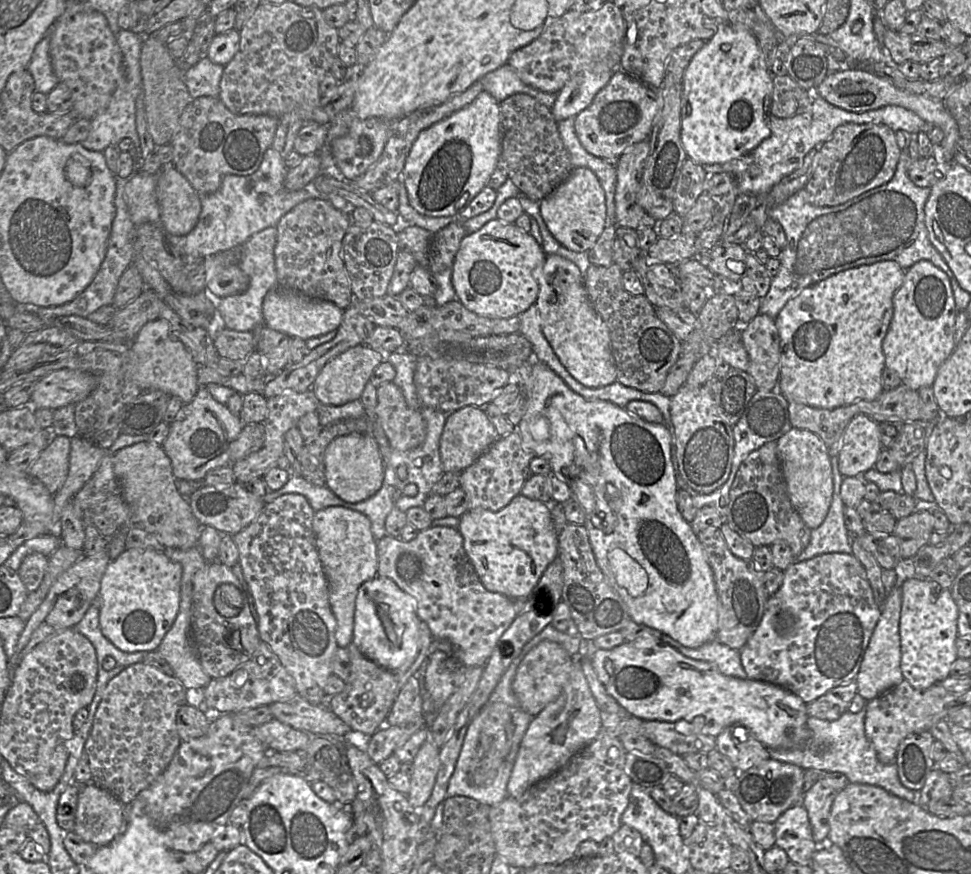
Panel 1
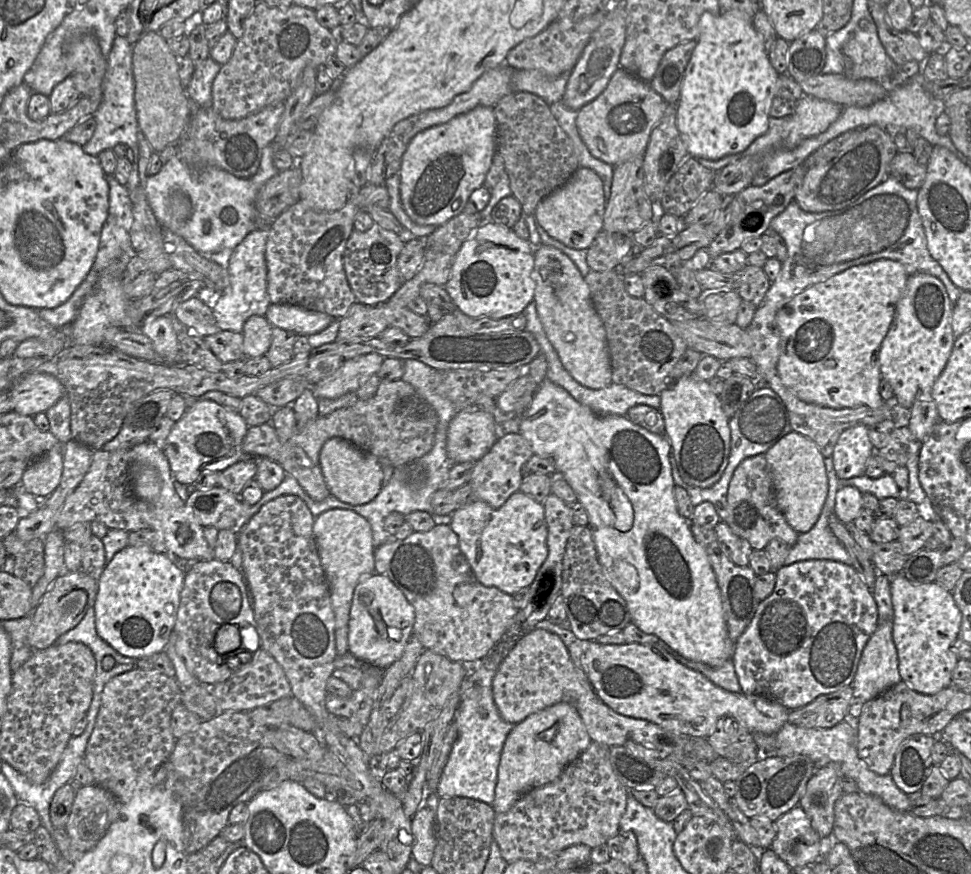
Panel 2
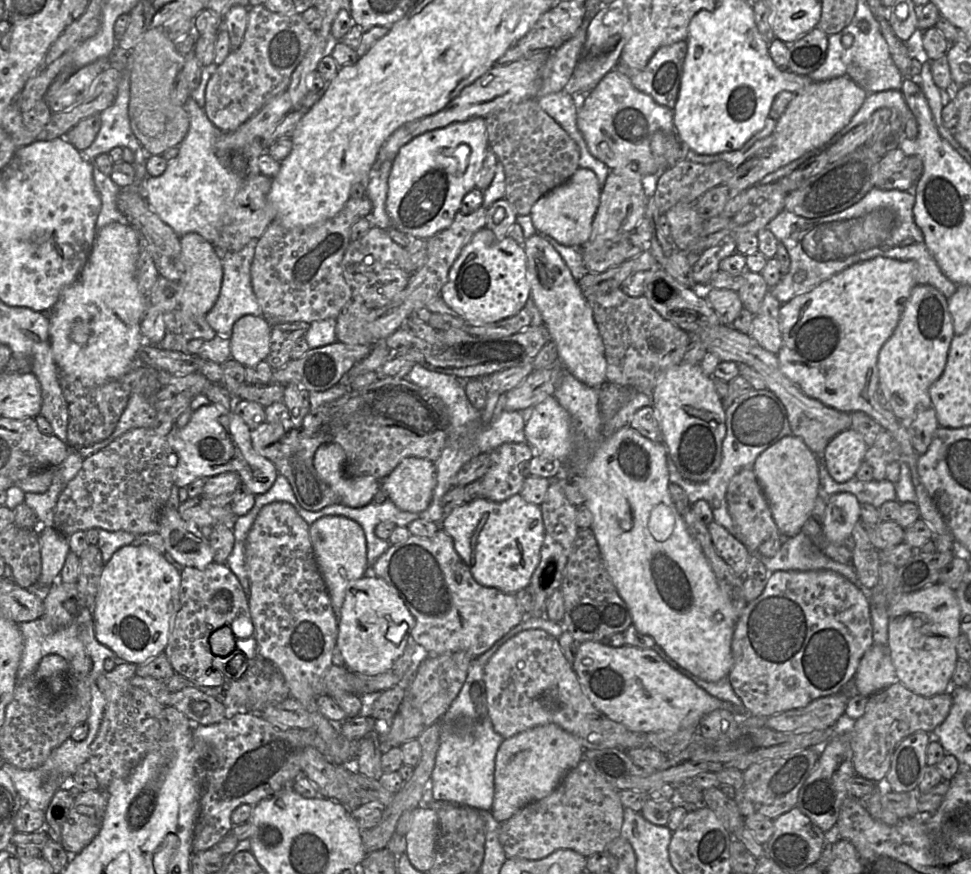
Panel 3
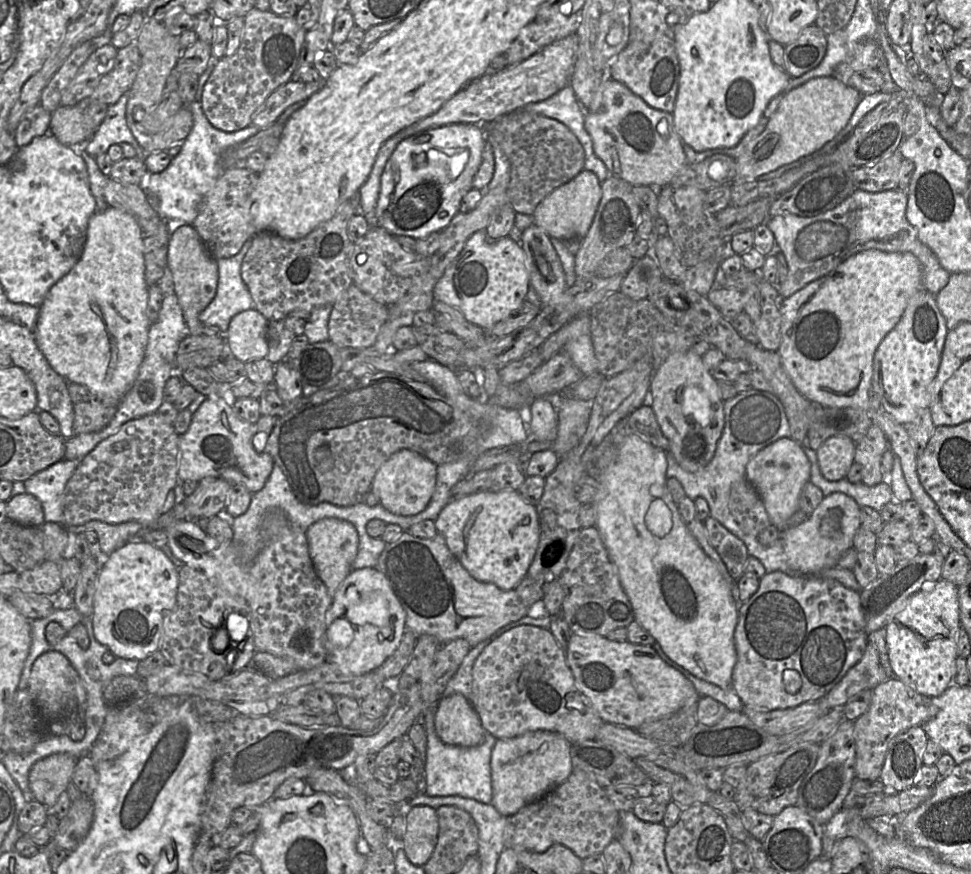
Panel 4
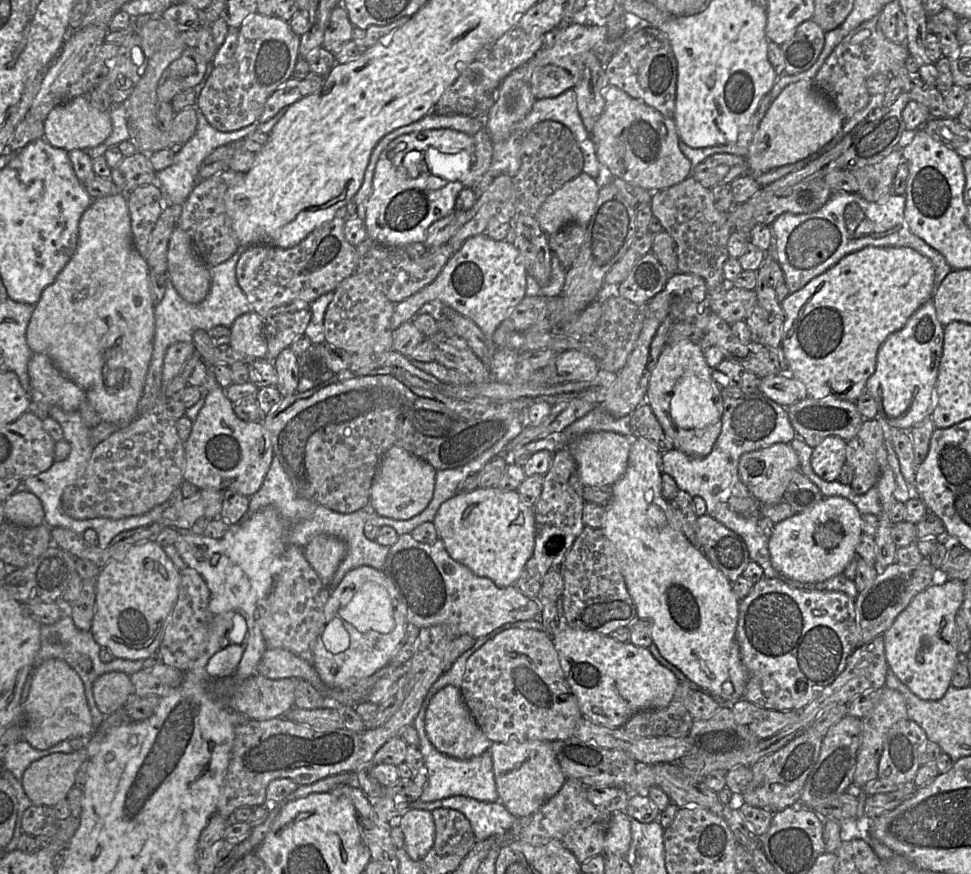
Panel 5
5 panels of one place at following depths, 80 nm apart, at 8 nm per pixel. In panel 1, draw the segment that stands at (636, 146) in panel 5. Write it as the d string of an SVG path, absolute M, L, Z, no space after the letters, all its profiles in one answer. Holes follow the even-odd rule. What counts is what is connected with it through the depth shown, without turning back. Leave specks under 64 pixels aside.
M620 69L592 103L576 115L576 135L590 154L608 162L617 162L629 146L649 139L659 109L660 90Z

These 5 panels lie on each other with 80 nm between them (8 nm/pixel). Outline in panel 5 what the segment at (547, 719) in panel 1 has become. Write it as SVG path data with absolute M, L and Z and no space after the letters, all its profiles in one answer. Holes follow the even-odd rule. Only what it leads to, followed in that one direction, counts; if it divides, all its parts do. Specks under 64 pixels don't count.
M549 741L495 742L491 745L491 755L499 802L517 818L539 810L566 781Z

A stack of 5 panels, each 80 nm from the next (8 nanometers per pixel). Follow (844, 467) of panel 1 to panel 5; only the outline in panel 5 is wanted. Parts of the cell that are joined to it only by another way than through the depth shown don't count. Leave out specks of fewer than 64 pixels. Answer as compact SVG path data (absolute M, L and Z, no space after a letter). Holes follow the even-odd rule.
M828 436L813 448L811 466L824 481L837 481L846 462L847 442L838 436Z

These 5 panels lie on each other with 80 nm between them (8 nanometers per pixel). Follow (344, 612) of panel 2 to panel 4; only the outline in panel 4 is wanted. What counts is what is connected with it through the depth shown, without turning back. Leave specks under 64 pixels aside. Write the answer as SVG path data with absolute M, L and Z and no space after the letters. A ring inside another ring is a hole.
M324 518L307 529L306 537L313 567L332 598L340 584L353 570L352 563L357 555L359 545L357 530L348 521L337 518Z

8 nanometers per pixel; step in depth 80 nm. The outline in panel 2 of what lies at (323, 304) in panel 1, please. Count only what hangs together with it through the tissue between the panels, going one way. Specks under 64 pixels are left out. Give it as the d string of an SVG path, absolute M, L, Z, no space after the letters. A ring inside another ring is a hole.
M272 304L265 317L273 327L292 331L298 335L310 336L326 329L335 318L291 304Z

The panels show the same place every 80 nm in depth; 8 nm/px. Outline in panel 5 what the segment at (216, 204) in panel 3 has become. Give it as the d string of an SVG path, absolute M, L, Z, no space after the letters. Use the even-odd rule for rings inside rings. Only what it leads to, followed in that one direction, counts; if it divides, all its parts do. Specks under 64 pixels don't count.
M197 108L197 128L193 137L183 144L182 149L175 155L171 166L157 172L155 181L162 190L165 197L165 206L167 204L181 205L187 200L189 194L200 181L199 169L203 160L211 154L216 148L232 142L240 142L250 133L258 130L258 122L249 126L231 132L222 132L214 128L206 119L201 110Z

